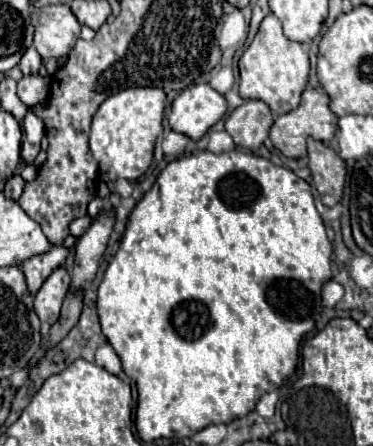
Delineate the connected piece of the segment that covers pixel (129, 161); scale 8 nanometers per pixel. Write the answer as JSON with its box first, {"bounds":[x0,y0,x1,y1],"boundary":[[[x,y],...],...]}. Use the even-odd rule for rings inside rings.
{"bounds":[90,88,166,181],"boundary":[[[126,88],[102,102],[92,120],[90,150],[98,162],[99,181],[138,180],[152,164],[156,138],[162,134],[166,94],[160,88]]]}

